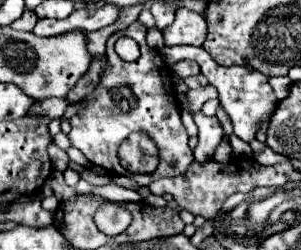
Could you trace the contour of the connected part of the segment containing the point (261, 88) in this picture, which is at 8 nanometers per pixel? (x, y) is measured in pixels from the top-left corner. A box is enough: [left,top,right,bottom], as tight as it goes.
[161,47,275,143]

